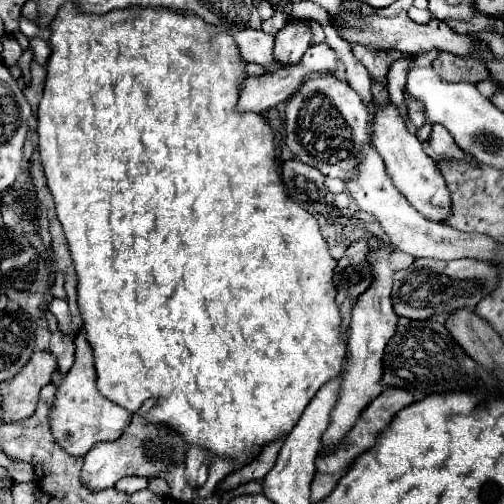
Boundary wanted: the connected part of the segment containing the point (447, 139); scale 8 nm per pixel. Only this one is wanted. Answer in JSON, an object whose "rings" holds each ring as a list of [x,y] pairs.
{"rings":[[[434,124],[428,141],[432,150],[441,157],[454,157],[455,159],[466,159],[465,153],[457,147],[448,130],[440,125]]]}

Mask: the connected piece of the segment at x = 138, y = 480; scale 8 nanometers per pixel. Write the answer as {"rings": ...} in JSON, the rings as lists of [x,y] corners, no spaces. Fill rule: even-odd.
{"rings":[[[122,477],[122,479],[116,483],[116,489],[132,495],[132,493],[144,489],[146,485],[148,485],[148,479],[146,479],[146,477]]]}

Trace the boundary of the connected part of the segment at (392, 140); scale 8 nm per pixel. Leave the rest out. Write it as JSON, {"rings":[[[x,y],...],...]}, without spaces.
{"rings":[[[372,101],[372,135],[370,135],[370,139],[372,139],[374,149],[384,159],[386,171],[392,177],[396,189],[404,193],[404,197],[410,201],[410,205],[414,205],[414,209],[418,209],[430,221],[442,221],[450,213],[450,193],[444,185],[442,175],[436,169],[436,163],[424,153],[420,139],[406,129],[402,115],[398,113],[398,109],[392,103],[380,105],[380,103]]]}

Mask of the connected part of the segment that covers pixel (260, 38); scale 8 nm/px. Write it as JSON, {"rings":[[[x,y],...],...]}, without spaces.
{"rings":[[[242,29],[230,33],[236,37],[244,61],[258,63],[262,67],[278,65],[278,59],[274,57],[274,37],[270,33],[254,31],[254,29]]]}

